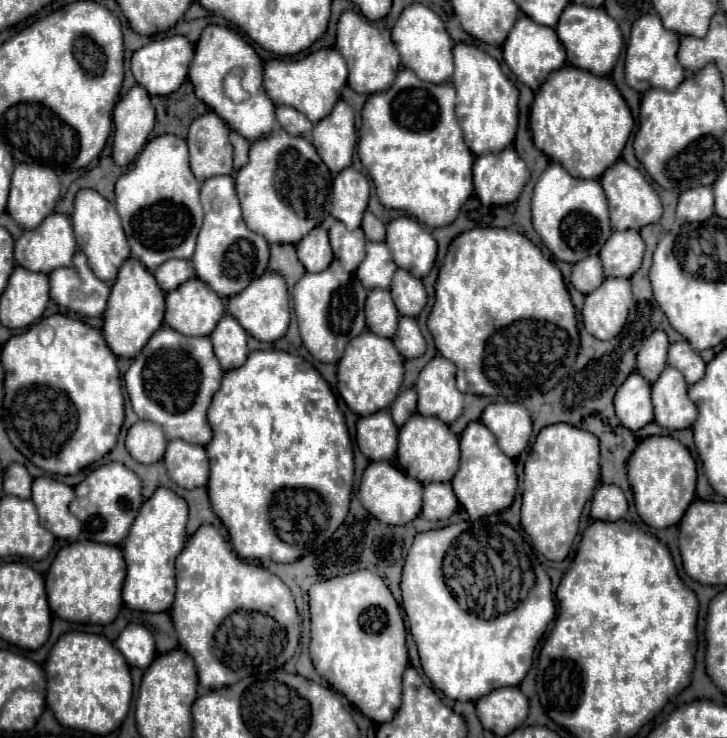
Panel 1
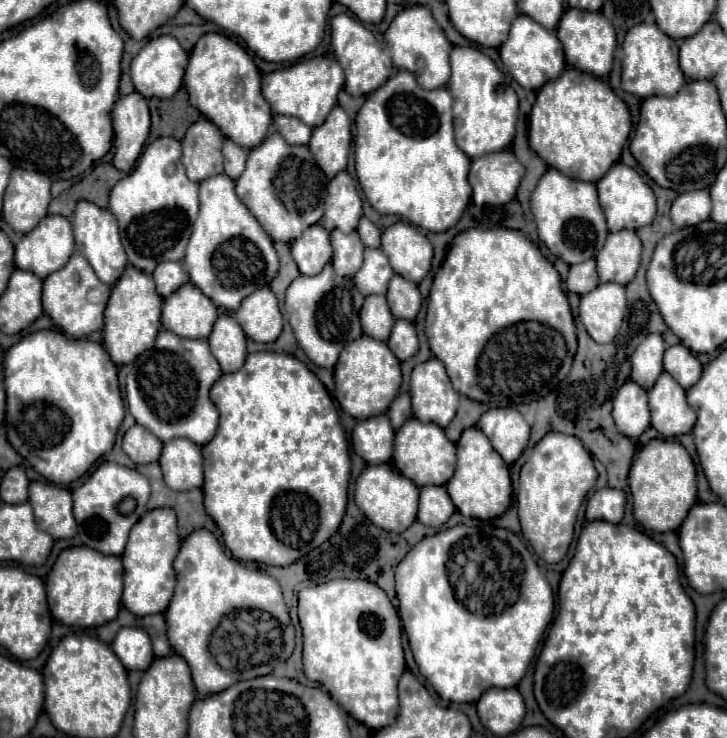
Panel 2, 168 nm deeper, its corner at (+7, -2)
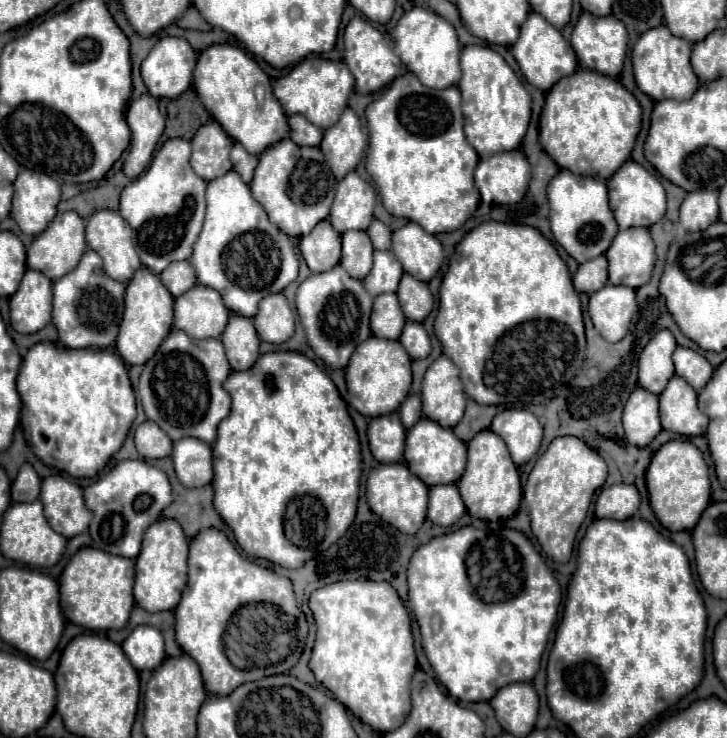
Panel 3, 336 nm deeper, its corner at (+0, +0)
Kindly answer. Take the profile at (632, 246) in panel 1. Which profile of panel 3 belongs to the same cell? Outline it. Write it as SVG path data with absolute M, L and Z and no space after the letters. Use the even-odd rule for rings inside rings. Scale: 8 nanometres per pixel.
M648 228L620 230L606 252L610 266L610 284L624 284L630 288L650 282L656 250Z

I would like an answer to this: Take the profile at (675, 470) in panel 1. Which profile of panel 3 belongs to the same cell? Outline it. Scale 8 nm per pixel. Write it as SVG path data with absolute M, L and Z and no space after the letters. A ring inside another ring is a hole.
M670 440L654 454L646 472L646 486L656 518L672 532L692 530L698 524L702 510L706 510L710 504L710 478L706 460L702 460L702 452L688 440Z

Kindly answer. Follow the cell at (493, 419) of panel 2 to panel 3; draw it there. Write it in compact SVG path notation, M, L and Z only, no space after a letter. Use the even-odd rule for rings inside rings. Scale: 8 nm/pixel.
M502 410L496 414L492 426L508 446L514 464L526 464L540 448L542 442L542 426L538 418L528 410Z

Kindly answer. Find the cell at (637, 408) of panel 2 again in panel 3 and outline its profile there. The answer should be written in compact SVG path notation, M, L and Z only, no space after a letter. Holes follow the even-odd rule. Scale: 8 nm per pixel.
M638 386L626 402L622 422L628 442L638 448L646 448L662 430L658 416L658 396Z

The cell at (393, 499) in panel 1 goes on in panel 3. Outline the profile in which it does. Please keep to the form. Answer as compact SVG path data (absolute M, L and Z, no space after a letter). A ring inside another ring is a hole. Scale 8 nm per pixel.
M380 464L374 468L366 482L368 490L368 504L374 514L378 514L384 522L392 524L394 528L402 530L404 534L416 534L426 520L426 506L428 506L428 486L416 476L410 474L408 466L398 464Z

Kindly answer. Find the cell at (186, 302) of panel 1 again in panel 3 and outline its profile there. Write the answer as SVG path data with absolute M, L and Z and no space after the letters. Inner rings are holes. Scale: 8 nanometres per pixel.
M196 284L186 294L176 298L174 328L184 330L192 338L220 338L230 312L222 296L202 284Z

